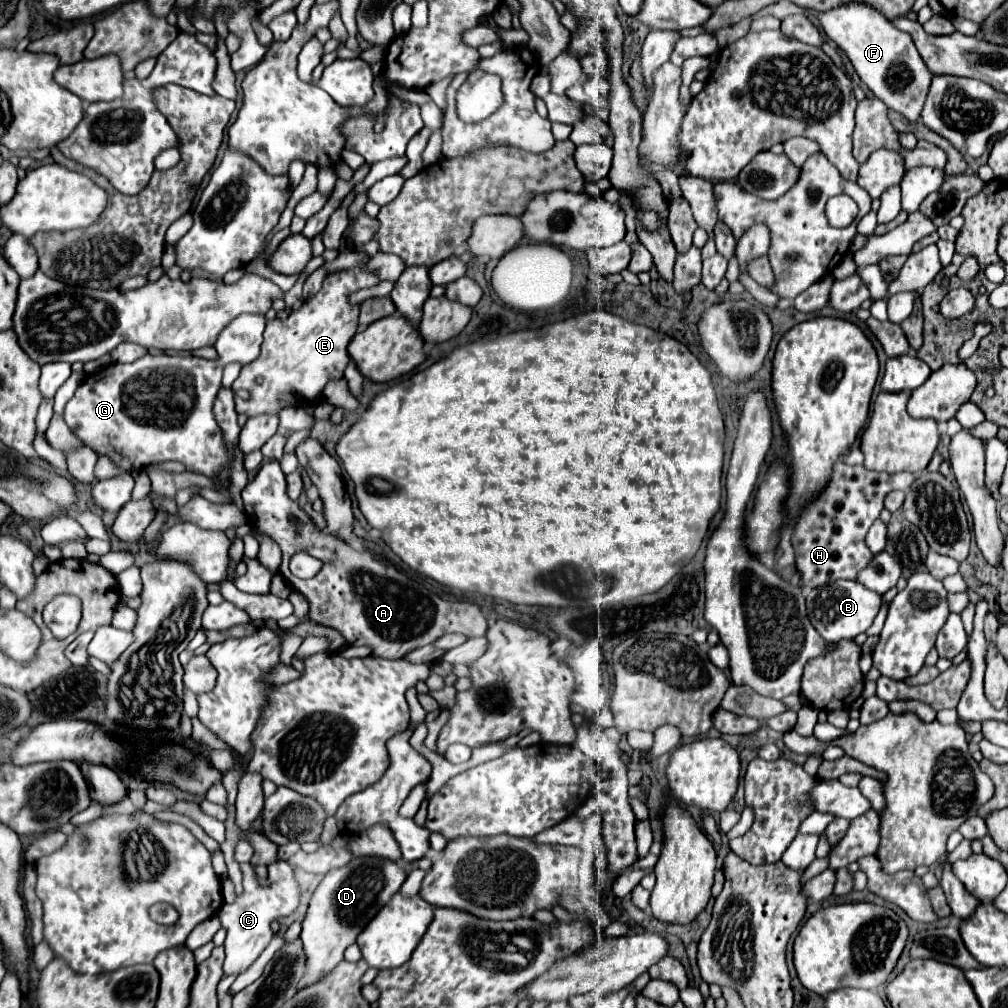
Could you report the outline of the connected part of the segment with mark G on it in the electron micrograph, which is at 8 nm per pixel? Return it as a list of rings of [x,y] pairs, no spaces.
[[[240,315],[234,319],[218,337],[216,351],[218,357],[214,361],[198,359],[192,355],[168,357],[168,355],[144,355],[134,363],[112,363],[98,373],[88,375],[74,397],[66,403],[64,421],[66,425],[98,455],[110,457],[118,467],[126,471],[138,471],[152,463],[162,461],[180,461],[188,467],[188,471],[202,473],[206,477],[216,475],[224,465],[224,443],[222,431],[214,417],[214,399],[222,387],[222,373],[228,363],[248,365],[260,355],[262,333],[266,327],[264,315]]]

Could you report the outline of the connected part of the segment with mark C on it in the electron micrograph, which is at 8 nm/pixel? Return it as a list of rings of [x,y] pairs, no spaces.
[[[276,861],[268,865],[270,885],[260,885],[252,877],[252,865],[242,865],[244,873],[244,891],[236,897],[232,905],[224,905],[218,913],[222,927],[228,931],[224,947],[226,947],[226,961],[224,961],[224,973],[242,973],[246,967],[252,965],[252,961],[266,949],[270,943],[270,923],[276,919],[284,919],[292,915],[300,905],[300,885],[296,879],[294,869],[286,861]]]

